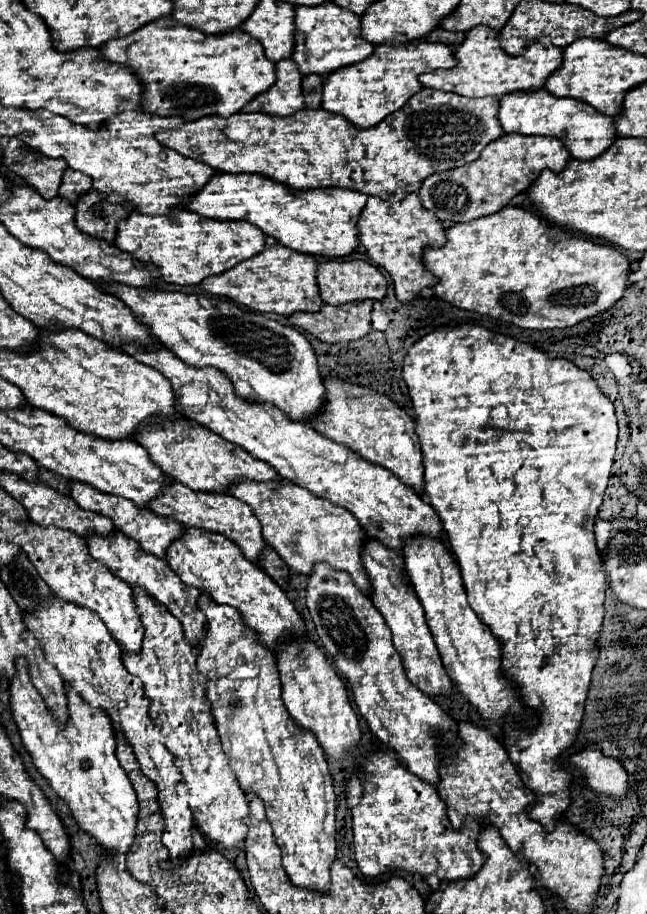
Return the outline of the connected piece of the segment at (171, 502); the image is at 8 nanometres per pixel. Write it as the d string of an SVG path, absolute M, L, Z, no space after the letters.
M174 482L160 498L152 500L148 508L152 512L160 514L162 518L174 518L184 528L200 528L200 530L218 532L218 534L230 538L244 552L244 556L254 564L260 562L260 554L266 548L266 542L260 532L262 526L260 526L258 518L252 514L252 508L248 504L240 502L238 498L234 498L232 494L196 492L188 486L182 486L180 482Z

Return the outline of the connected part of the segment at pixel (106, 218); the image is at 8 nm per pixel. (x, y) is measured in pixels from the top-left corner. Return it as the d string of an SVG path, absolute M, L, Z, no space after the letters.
M90 190L76 202L76 224L86 234L94 238L102 238L106 242L114 242L118 216L126 218L132 212L132 206L112 204L102 198L100 192Z

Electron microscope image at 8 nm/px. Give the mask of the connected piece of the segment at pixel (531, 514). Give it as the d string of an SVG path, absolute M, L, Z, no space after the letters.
M460 324L460 326L440 326L438 330L422 336L412 348L408 350L404 358L404 380L408 384L410 400L414 404L416 412L416 432L420 436L422 452L424 452L424 482L426 482L426 494L430 498L432 508L440 516L448 544L460 564L462 580L468 594L470 608L478 614L478 618L496 634L502 642L502 672L512 678L520 686L522 700L528 708L536 710L540 716L538 726L530 730L516 730L514 726L504 726L506 732L507 751L512 751L512 762L517 765L520 778L534 794L536 802L528 808L528 814L532 820L542 822L548 826L548 830L554 828L558 816L568 808L568 790L570 790L570 774L556 764L556 758L574 742L576 732L580 728L580 720L584 714L584 702L590 686L590 674L598 658L598 632L602 626L604 616L604 594L606 594L606 574L600 564L596 540L594 540L594 518L598 512L598 506L602 504L602 496L610 478L612 458L616 450L616 438L618 438L618 424L614 416L614 404L610 398L600 390L596 380L582 368L578 368L574 362L564 358L548 358L544 352L532 348L526 342L512 340L510 336L502 336L496 332L490 332L484 326L478 324Z

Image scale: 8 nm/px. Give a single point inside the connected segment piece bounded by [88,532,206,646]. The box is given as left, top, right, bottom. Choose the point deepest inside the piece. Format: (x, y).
(123, 556)

